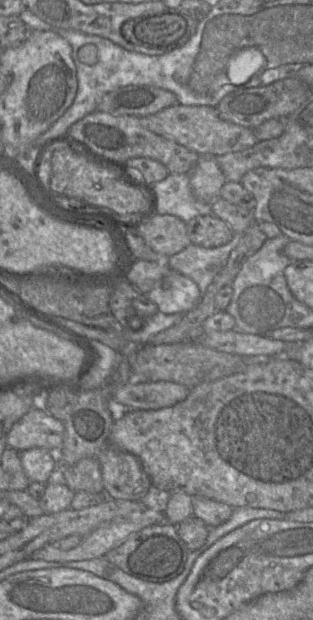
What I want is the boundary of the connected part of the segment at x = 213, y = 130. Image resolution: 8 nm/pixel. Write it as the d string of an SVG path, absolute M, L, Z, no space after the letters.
M175 104L163 110L140 117L141 125L150 131L177 142L199 155L224 155L254 146L258 141L253 129L221 119L216 107Z

